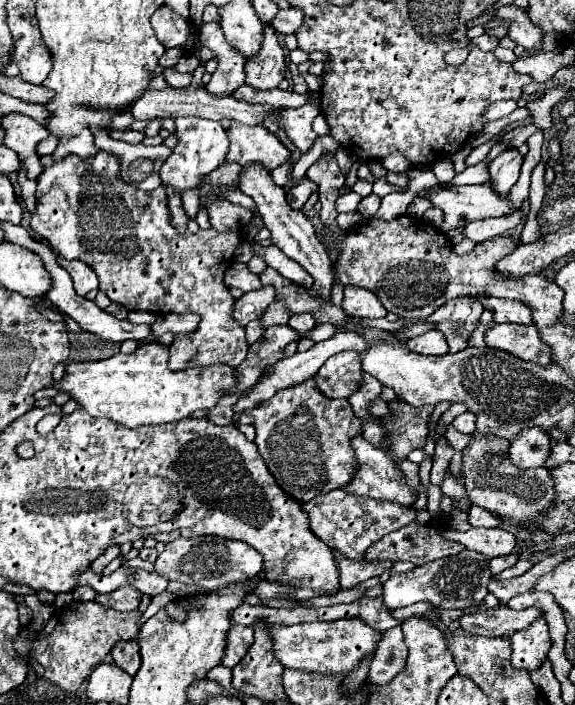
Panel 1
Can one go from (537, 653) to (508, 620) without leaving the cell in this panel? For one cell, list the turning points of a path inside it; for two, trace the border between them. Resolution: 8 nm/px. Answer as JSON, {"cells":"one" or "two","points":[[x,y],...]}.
{"cells":"two","points":[[510,638],[515,633],[517,633],[517,631],[528,629],[529,625],[532,625],[537,619],[544,617]]}

